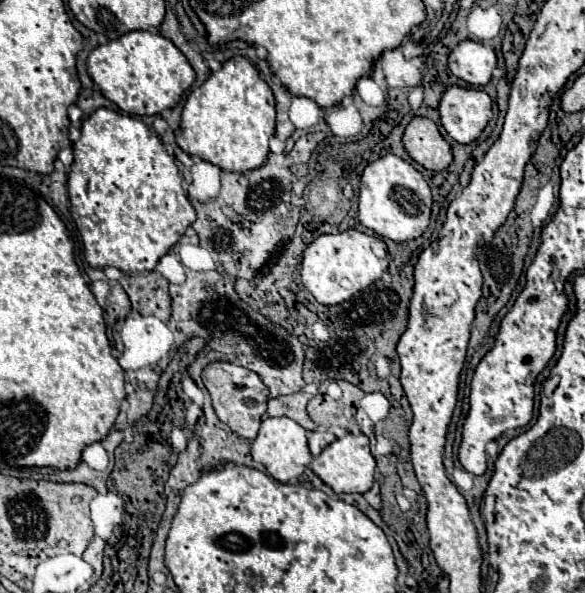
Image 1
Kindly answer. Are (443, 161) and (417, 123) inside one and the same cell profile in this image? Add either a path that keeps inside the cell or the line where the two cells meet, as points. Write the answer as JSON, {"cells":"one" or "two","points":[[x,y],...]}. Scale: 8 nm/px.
{"cells":"one","points":[[438,158]]}

